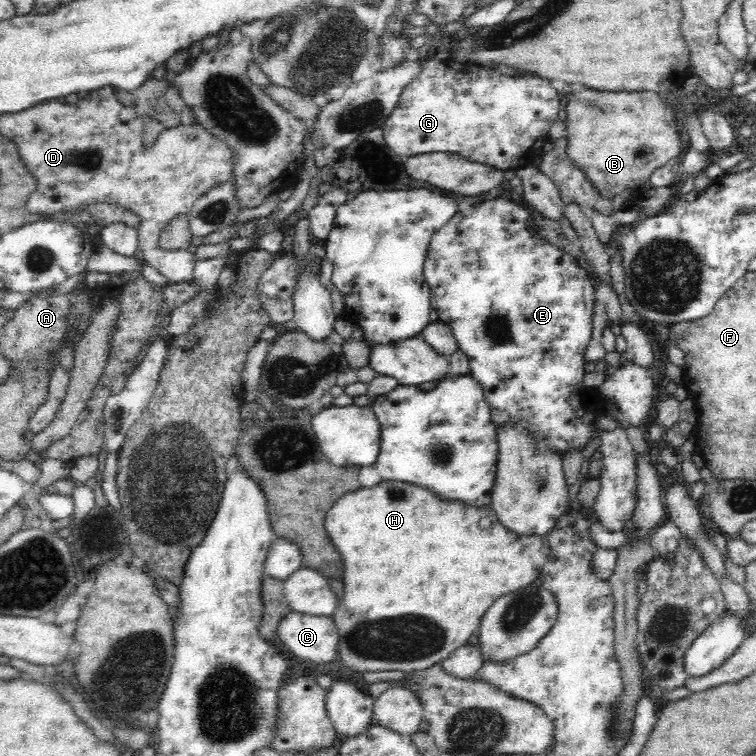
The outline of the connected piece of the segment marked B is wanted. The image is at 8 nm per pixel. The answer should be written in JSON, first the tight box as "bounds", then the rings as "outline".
{"bounds":[564,88,682,198],"outline":[[[590,88],[578,92],[578,94],[569,94],[567,119],[564,121],[567,127],[567,155],[586,173],[586,178],[598,189],[598,194],[600,196],[606,196],[607,198],[612,198],[612,196],[618,196],[620,191],[627,190],[627,188],[644,188],[647,190],[646,186],[642,184],[648,184],[648,176],[656,170],[659,166],[669,165],[675,158],[680,154],[682,150],[682,144],[680,140],[680,134],[678,130],[678,122],[676,121],[676,110],[673,106],[668,106],[667,103],[656,95],[654,92],[599,92]]]}

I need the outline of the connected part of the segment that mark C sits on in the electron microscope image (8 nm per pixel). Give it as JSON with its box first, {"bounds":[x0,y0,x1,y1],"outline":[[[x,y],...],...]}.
{"bounds":[275,610,338,662],"outline":[[[290,610],[280,618],[275,633],[284,648],[302,660],[328,662],[334,659],[338,651],[338,629],[329,617]]]}

